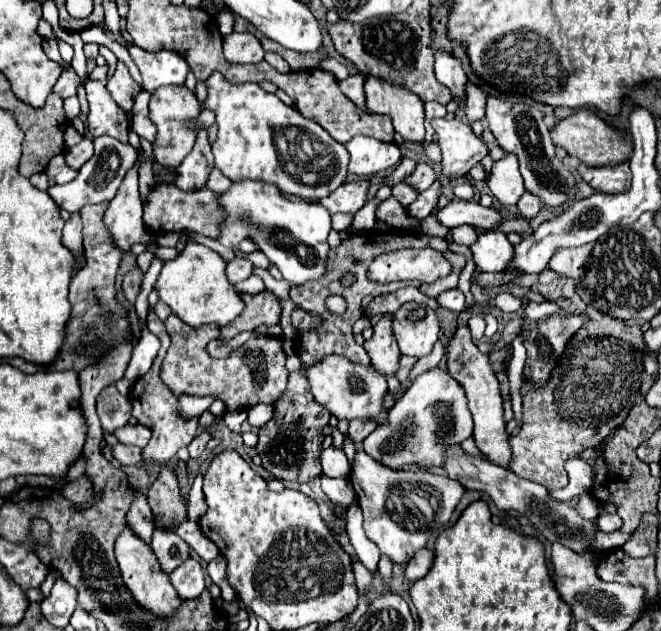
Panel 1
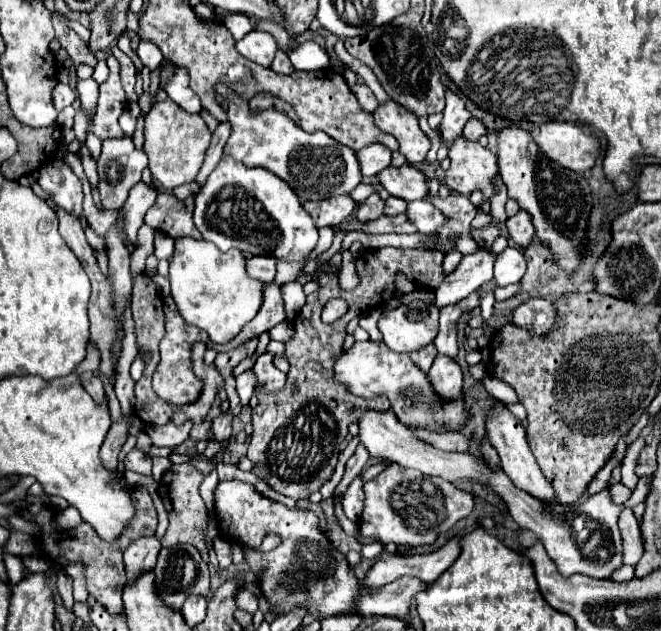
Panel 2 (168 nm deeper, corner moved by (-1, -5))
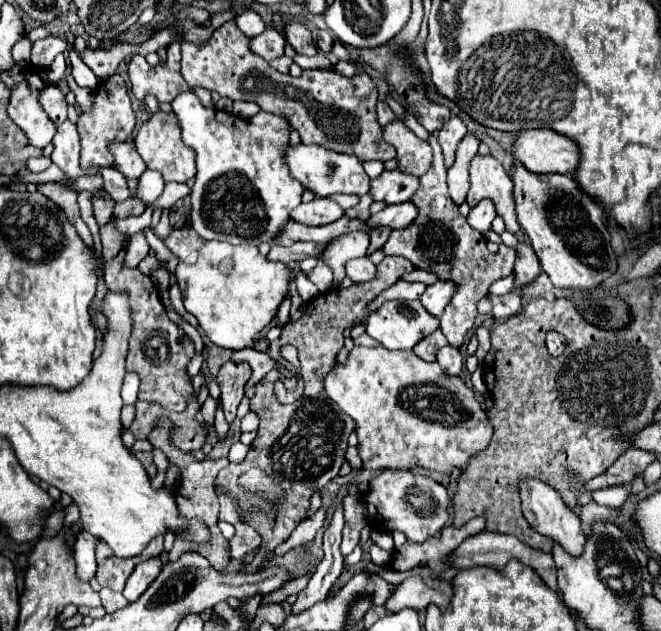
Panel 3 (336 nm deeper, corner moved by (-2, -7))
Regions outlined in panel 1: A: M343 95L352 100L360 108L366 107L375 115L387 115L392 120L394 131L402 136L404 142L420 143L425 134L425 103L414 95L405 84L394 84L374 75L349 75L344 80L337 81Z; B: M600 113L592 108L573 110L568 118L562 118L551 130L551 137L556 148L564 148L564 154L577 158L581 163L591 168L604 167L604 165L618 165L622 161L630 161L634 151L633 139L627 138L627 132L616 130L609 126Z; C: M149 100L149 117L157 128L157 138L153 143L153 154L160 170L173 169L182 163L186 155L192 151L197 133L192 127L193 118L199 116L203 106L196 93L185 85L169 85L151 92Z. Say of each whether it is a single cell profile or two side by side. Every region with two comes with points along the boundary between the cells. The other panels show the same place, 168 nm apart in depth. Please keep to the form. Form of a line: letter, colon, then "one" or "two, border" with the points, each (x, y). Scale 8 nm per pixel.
A: two, border (365, 75), (362, 89), (366, 106)
B: one
C: one

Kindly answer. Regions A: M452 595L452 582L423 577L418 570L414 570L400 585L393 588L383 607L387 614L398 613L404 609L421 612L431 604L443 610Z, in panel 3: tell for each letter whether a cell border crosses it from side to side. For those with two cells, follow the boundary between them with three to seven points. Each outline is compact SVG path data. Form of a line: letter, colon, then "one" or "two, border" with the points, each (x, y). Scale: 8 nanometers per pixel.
A: one

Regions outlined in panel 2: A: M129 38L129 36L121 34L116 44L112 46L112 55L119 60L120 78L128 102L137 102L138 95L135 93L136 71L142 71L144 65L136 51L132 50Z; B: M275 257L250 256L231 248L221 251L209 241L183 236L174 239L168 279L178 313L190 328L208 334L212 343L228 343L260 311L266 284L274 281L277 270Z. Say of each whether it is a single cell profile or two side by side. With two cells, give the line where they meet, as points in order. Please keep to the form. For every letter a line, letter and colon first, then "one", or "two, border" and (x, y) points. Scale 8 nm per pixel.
A: two, border (114, 45), (132, 61), (136, 70)
B: two, border (248, 257), (245, 262), (246, 272), (255, 279), (266, 283)

